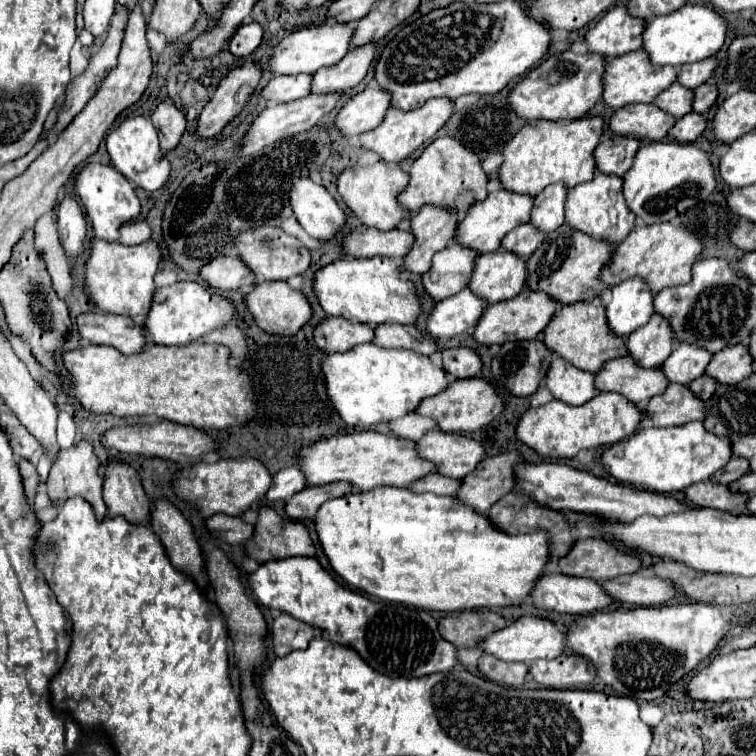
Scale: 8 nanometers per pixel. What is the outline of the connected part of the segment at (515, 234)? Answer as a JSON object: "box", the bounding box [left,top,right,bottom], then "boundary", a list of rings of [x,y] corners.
{"box":[500,223,544,259],"boundary":[[[524,223],[524,225],[512,229],[502,239],[500,251],[512,251],[512,253],[528,259],[542,241],[544,241],[544,233],[540,233],[540,229],[536,229],[532,223]]]}

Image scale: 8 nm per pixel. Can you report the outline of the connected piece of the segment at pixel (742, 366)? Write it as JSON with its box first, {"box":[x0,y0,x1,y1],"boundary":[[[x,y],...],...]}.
{"box":[706,345,754,385],"boundary":[[[728,345],[728,349],[722,349],[712,357],[706,375],[716,377],[722,385],[736,385],[752,373],[752,363],[754,359],[750,357],[748,347]]]}

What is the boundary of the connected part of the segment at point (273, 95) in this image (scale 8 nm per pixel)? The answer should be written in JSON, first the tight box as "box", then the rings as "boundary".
{"box":[262,75,312,101],"boundary":[[[276,75],[262,91],[262,97],[266,101],[294,101],[300,97],[306,97],[312,87],[312,75]]]}

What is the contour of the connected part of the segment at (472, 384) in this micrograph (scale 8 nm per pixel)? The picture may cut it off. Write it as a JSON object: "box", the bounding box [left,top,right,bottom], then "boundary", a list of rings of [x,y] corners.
{"box":[418,377,504,433],"boundary":[[[482,377],[456,379],[454,383],[450,383],[450,387],[444,393],[426,399],[418,409],[420,415],[428,415],[428,417],[436,419],[438,427],[442,431],[448,431],[448,433],[472,433],[472,431],[478,431],[478,429],[486,427],[488,423],[492,423],[502,411],[504,411],[502,397]]]}

